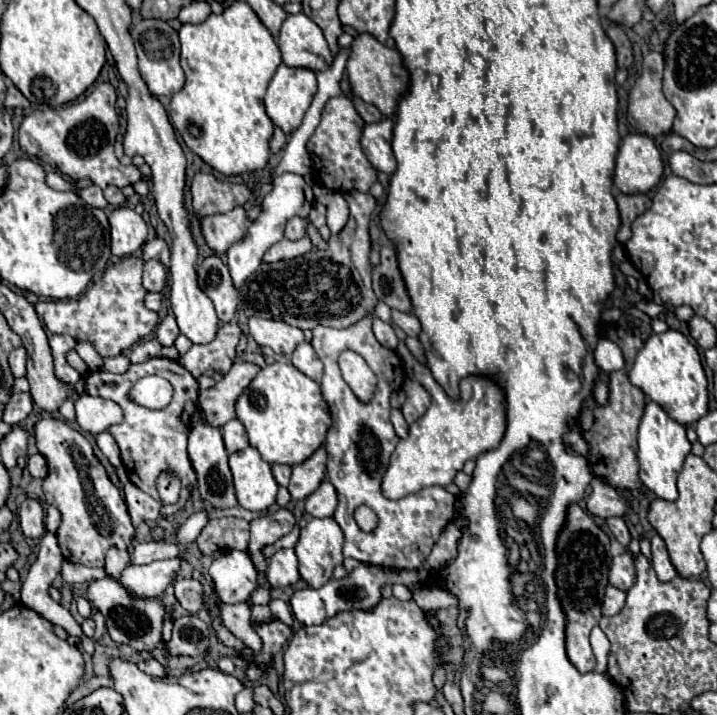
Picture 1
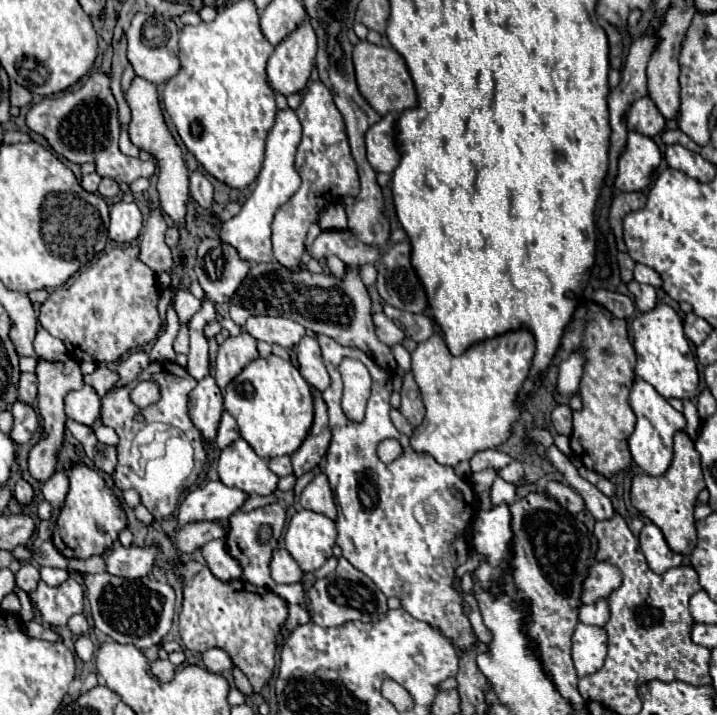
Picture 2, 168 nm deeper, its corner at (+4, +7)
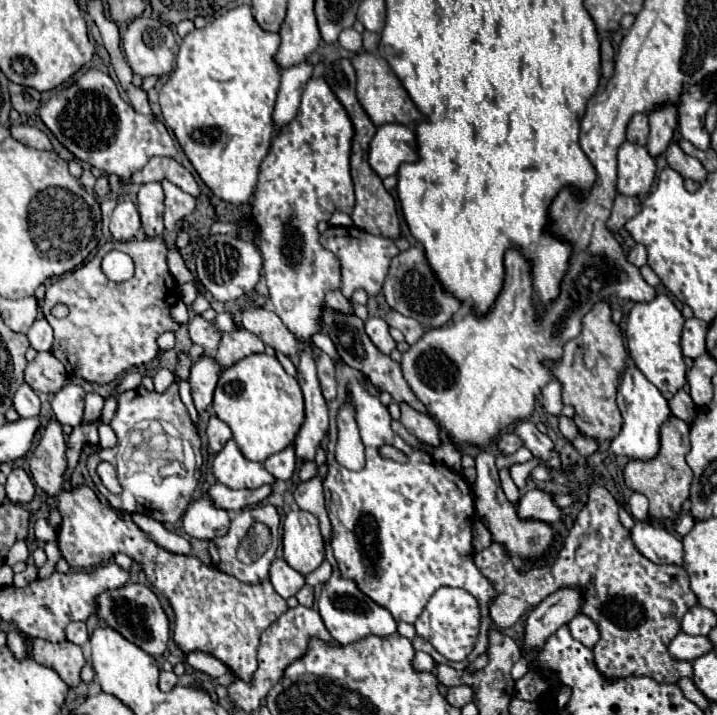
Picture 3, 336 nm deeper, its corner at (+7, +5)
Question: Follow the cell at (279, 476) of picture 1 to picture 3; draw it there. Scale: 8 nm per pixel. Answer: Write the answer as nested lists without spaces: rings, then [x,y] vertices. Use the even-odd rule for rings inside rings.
[[[287,446],[285,450],[281,450],[279,454],[273,454],[271,458],[267,458],[265,468],[277,478],[277,480],[289,480],[297,468],[297,456],[295,456],[295,448]]]

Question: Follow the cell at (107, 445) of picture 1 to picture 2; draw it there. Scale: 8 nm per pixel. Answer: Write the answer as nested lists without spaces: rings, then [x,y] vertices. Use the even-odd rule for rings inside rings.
[[[96,422],[96,424],[92,426],[92,430],[94,430],[96,438],[98,438],[102,444],[112,444],[112,446],[118,444],[118,436],[116,436],[116,432],[114,432],[112,428],[104,426],[102,422]]]

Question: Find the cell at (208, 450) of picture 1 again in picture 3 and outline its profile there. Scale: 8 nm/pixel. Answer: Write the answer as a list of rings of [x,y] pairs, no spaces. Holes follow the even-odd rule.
[[[207,352],[193,362],[189,370],[189,384],[191,384],[191,396],[197,412],[203,412],[211,406],[219,372],[221,372],[221,366]]]

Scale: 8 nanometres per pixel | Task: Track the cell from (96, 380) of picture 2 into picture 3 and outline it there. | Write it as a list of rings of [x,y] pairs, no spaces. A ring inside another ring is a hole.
[[[89,392],[85,398],[85,414],[83,414],[83,426],[85,424],[93,424],[101,418],[101,410],[103,410],[103,398],[97,392]]]

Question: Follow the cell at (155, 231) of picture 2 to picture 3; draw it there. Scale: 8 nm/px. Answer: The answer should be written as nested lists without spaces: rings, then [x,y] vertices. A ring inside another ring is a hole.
[[[159,182],[143,184],[137,192],[137,208],[141,214],[143,230],[149,238],[163,234],[163,188]]]

